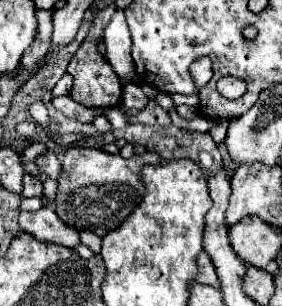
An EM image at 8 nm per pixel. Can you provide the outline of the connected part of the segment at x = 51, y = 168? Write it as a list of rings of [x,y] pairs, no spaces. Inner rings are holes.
[[[46,150],[44,154],[40,154],[34,162],[36,162],[40,174],[46,174],[48,178],[56,180],[60,176],[60,172],[62,172],[62,164],[60,164],[58,156],[52,150]]]

